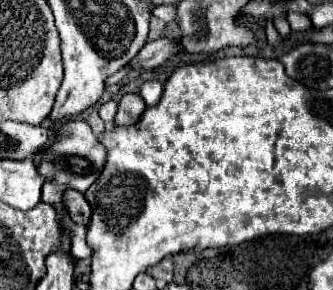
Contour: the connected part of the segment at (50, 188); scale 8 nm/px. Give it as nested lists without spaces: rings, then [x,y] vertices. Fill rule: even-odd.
[[[44,184],[42,186],[42,200],[44,202],[48,202],[48,204],[58,204],[60,208],[64,208],[62,206],[62,190],[66,190],[66,188],[62,188],[62,186],[54,186],[54,184]]]

